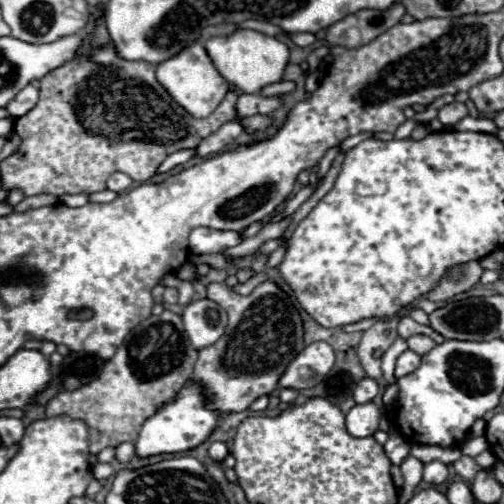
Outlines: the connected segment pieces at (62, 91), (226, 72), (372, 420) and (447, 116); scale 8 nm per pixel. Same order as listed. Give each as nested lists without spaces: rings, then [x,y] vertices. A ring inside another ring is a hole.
[[[85,43],[85,45],[79,49],[79,55],[77,55],[71,63],[65,63],[63,67],[57,67],[55,71],[47,73],[47,75],[39,81],[39,93],[41,93],[41,97],[39,97],[39,103],[35,105],[35,109],[31,109],[27,115],[15,119],[15,131],[21,135],[23,141],[21,141],[19,151],[1,163],[1,183],[3,183],[5,189],[9,189],[9,191],[13,191],[13,189],[23,189],[27,197],[29,197],[29,195],[39,195],[39,193],[51,193],[51,195],[55,195],[55,197],[61,197],[61,195],[67,195],[67,193],[87,193],[87,195],[91,195],[91,193],[97,193],[97,191],[105,191],[105,181],[107,181],[107,177],[109,177],[111,173],[115,173],[115,171],[127,173],[127,175],[129,175],[133,181],[137,181],[137,183],[145,183],[147,179],[151,179],[151,177],[155,175],[157,167],[165,161],[167,155],[171,155],[171,153],[175,153],[175,151],[179,151],[179,149],[195,149],[207,135],[211,135],[213,131],[217,131],[217,129],[219,129],[223,123],[227,123],[227,121],[237,121],[237,123],[241,123],[243,129],[245,129],[247,133],[263,131],[263,129],[267,129],[267,127],[273,123],[273,119],[271,119],[269,115],[239,117],[239,115],[237,115],[237,109],[235,109],[237,95],[235,95],[233,91],[229,91],[229,93],[225,95],[225,99],[221,101],[221,105],[219,105],[209,117],[205,117],[205,119],[195,119],[195,117],[189,115],[177,101],[173,101],[171,95],[169,95],[169,93],[161,87],[161,83],[155,79],[155,65],[151,65],[151,63],[147,63],[147,61],[125,61],[125,59],[119,59],[119,55],[115,55],[113,43],[109,43],[105,49],[101,49],[101,57],[89,55],[89,49],[87,49],[87,47],[91,47],[91,45]]]
[[[239,27],[235,33],[227,37],[211,37],[205,43],[205,49],[217,71],[223,75],[223,79],[243,89],[245,93],[259,93],[265,85],[281,81],[283,71],[289,63],[289,49],[285,43],[281,43],[277,37],[269,37],[243,27]]]
[[[375,403],[355,405],[345,417],[347,431],[353,437],[369,437],[379,429],[379,417],[381,417],[381,411]]]
[[[455,101],[455,103],[451,103],[451,105],[441,107],[437,119],[439,119],[445,127],[449,127],[449,125],[455,125],[457,121],[461,121],[465,115],[467,115],[467,107],[465,107],[463,103],[457,103],[457,101]]]

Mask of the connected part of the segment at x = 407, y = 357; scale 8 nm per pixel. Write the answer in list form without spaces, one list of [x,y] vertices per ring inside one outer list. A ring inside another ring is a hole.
[[[407,349],[407,351],[401,353],[399,359],[397,359],[397,365],[395,365],[395,379],[401,379],[401,377],[413,373],[413,371],[419,367],[419,363],[421,363],[421,357],[419,357],[417,353],[413,353],[413,351]]]

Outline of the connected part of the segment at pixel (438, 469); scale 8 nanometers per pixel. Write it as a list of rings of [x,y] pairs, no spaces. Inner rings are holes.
[[[431,461],[431,463],[427,463],[425,469],[423,469],[423,481],[433,483],[433,485],[443,483],[443,481],[447,479],[447,475],[449,475],[447,465],[441,463],[441,461]]]

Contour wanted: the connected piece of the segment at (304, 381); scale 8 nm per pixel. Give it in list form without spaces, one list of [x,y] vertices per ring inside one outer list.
[[[311,343],[307,345],[285,369],[279,379],[279,387],[289,389],[309,389],[321,383],[327,371],[335,363],[335,353],[329,343]]]

